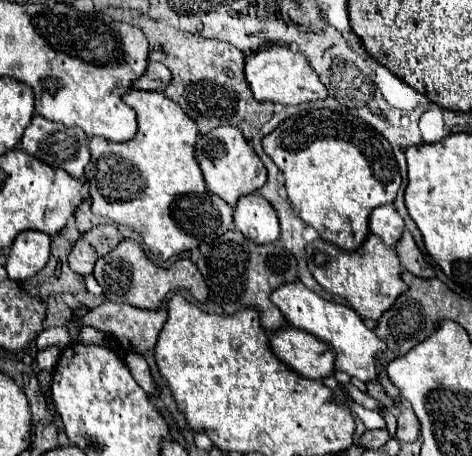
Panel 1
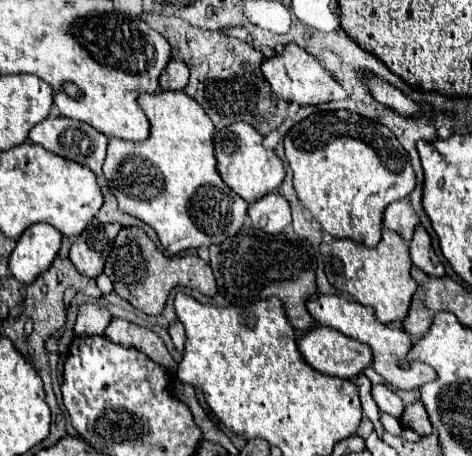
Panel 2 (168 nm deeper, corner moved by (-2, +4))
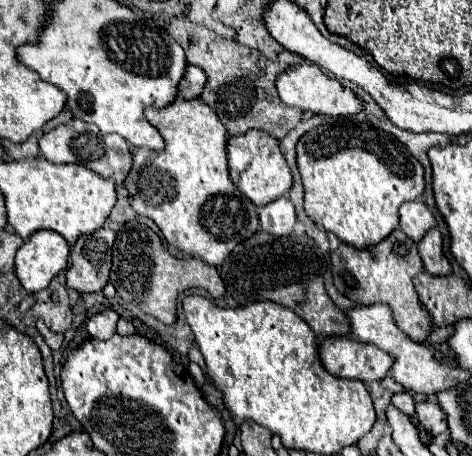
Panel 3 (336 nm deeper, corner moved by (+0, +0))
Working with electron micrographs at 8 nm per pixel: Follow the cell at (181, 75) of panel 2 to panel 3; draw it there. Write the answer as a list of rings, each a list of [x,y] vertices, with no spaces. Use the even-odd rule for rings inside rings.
[[[187,66],[177,86],[177,98],[183,98],[183,100],[199,98],[203,86],[205,86],[205,72],[201,72],[201,68],[197,66]]]

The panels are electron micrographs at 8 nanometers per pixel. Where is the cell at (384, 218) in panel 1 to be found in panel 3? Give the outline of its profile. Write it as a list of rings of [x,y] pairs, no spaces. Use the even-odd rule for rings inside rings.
[[[423,200],[405,202],[399,208],[399,228],[413,240],[421,240],[421,236],[435,226],[433,214],[427,210]]]

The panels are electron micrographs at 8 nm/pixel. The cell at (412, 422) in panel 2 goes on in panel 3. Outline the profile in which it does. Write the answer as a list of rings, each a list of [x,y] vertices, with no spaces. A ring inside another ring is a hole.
[[[419,402],[415,404],[415,412],[417,412],[417,420],[419,424],[433,436],[441,434],[447,430],[445,424],[445,414],[441,414],[441,408],[437,402]]]

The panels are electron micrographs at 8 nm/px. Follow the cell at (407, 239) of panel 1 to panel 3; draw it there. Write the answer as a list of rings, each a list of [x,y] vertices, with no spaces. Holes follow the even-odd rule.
[[[431,228],[421,240],[419,240],[419,256],[423,260],[423,268],[433,276],[447,276],[451,274],[451,266],[447,258],[443,256],[443,240],[437,228]]]

